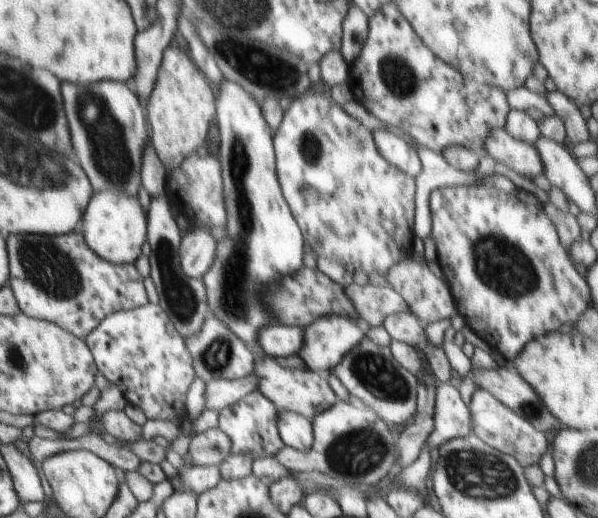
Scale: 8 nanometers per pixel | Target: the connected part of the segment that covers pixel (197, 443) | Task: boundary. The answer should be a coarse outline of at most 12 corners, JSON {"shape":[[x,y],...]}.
{"shape":[[218,427],[193,437],[193,465],[220,466],[231,439]]}

